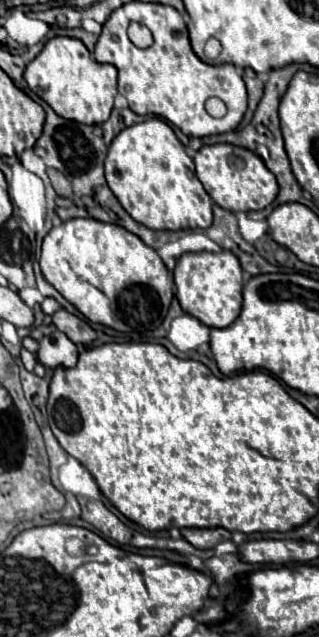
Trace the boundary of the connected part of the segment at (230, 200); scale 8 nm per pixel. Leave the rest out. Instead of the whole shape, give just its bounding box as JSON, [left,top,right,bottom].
[193,144,279,212]

